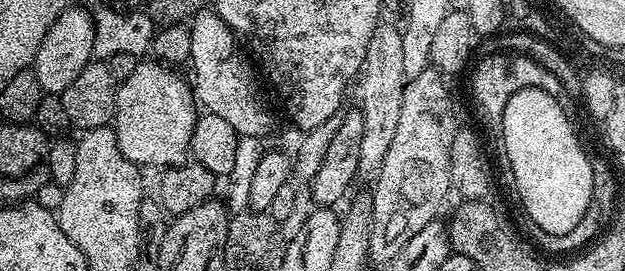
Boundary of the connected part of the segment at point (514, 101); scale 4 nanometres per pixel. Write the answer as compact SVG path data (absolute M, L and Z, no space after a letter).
M527 85L523 88L515 88L515 92L511 92L511 96L507 96L503 120L499 123L499 130L505 133L505 158L509 161L509 178L513 181L513 190L517 193L517 202L521 205L521 210L525 213L526 220L529 221L539 233L546 234L549 240L556 240L559 236L571 232L571 228L575 228L575 224L582 222L589 209L589 201L593 197L591 154L585 151L585 146L581 143L581 138L577 135L576 128L569 123L569 118L565 114L568 114L566 107L558 104L557 101L555 101L555 96L551 96L551 92L547 92L547 88Z

